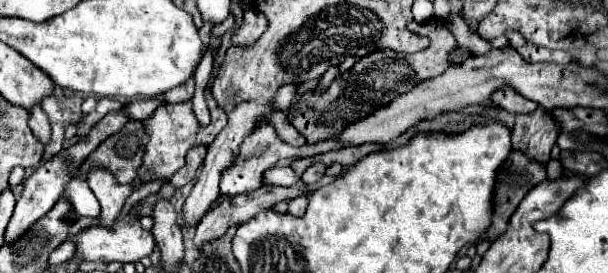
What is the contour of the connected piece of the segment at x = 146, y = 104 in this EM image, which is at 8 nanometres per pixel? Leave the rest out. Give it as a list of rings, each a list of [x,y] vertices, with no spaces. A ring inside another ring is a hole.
[[[154,97],[154,99],[134,99],[132,103],[126,105],[126,111],[128,111],[128,115],[132,119],[140,119],[140,121],[144,122],[146,117],[150,117],[154,113],[154,109],[158,109],[158,105],[165,103],[158,97]]]

